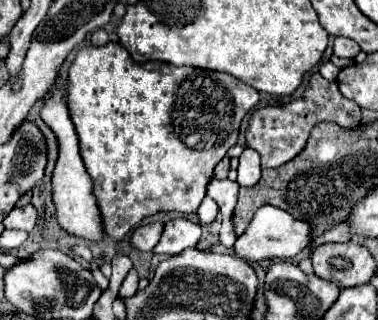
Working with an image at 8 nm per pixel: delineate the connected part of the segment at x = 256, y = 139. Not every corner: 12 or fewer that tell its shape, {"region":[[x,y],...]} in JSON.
{"region":[[314,73],[304,95],[250,117],[262,167],[292,161],[316,123],[360,125],[360,107]]}

